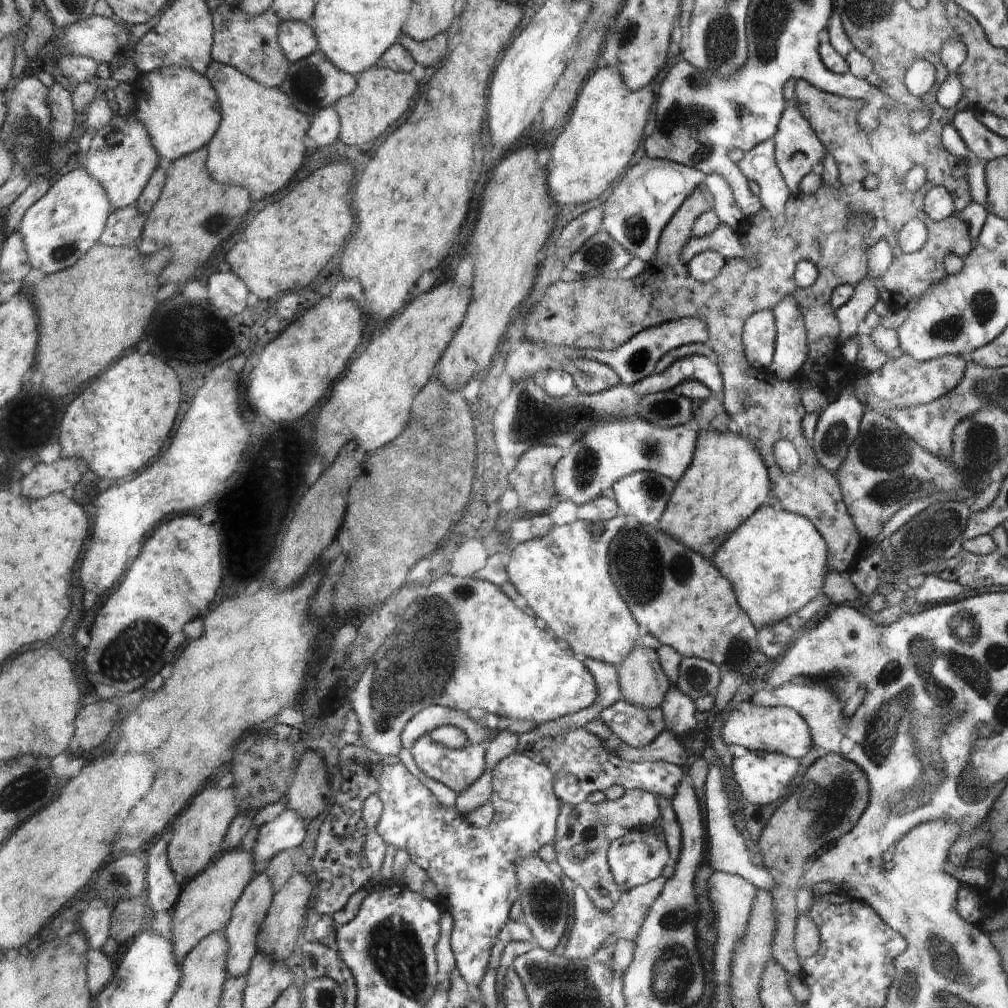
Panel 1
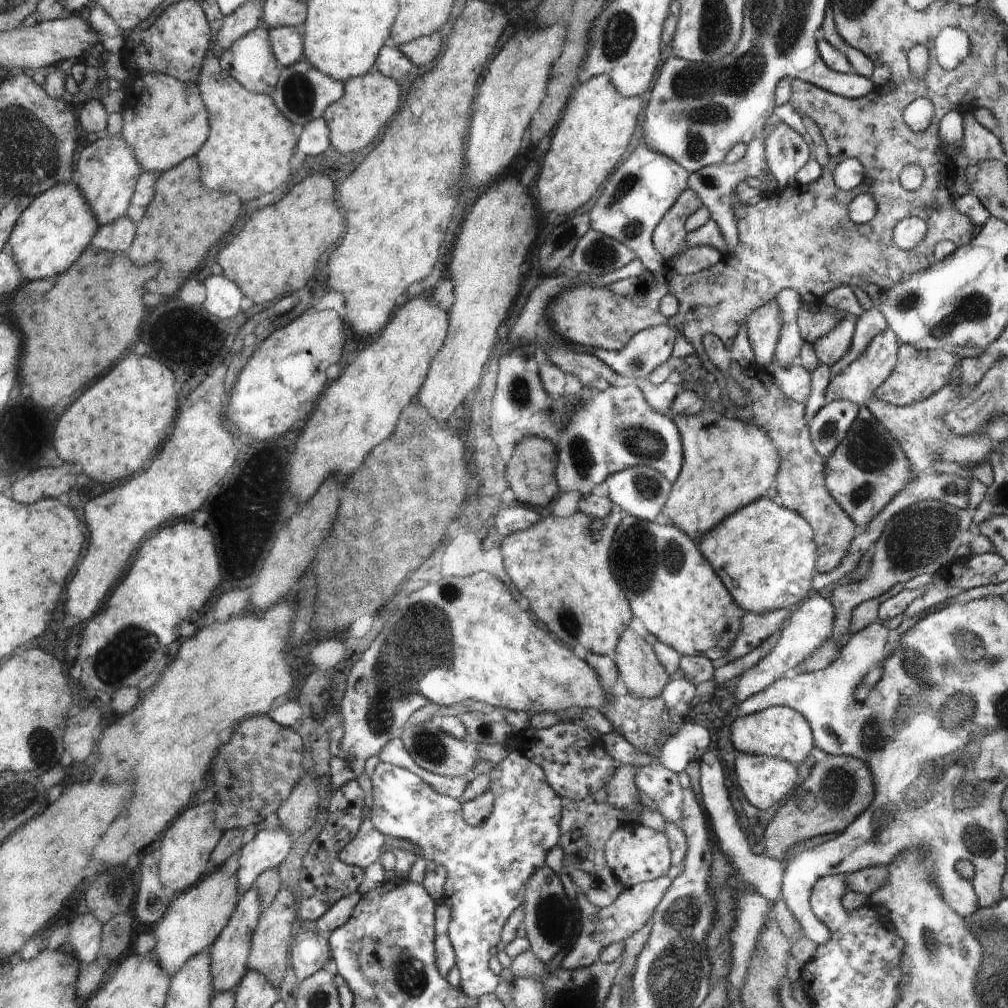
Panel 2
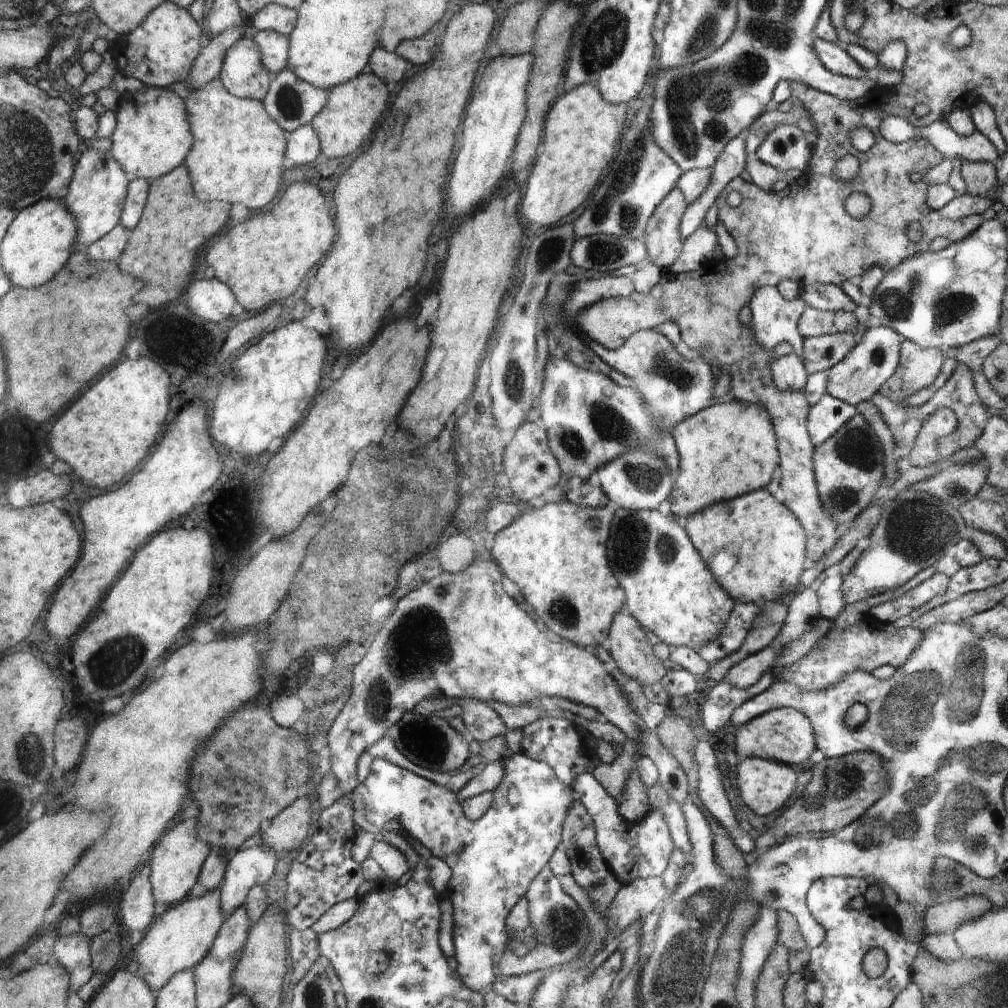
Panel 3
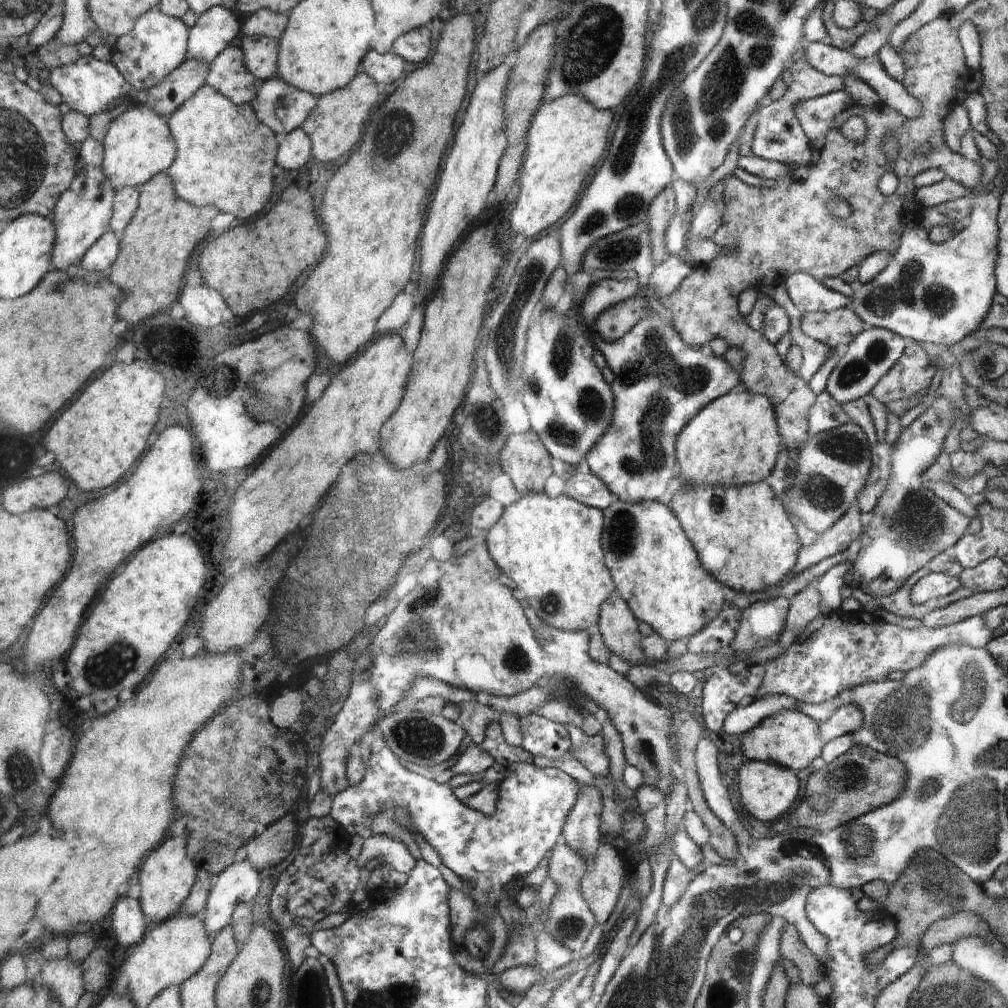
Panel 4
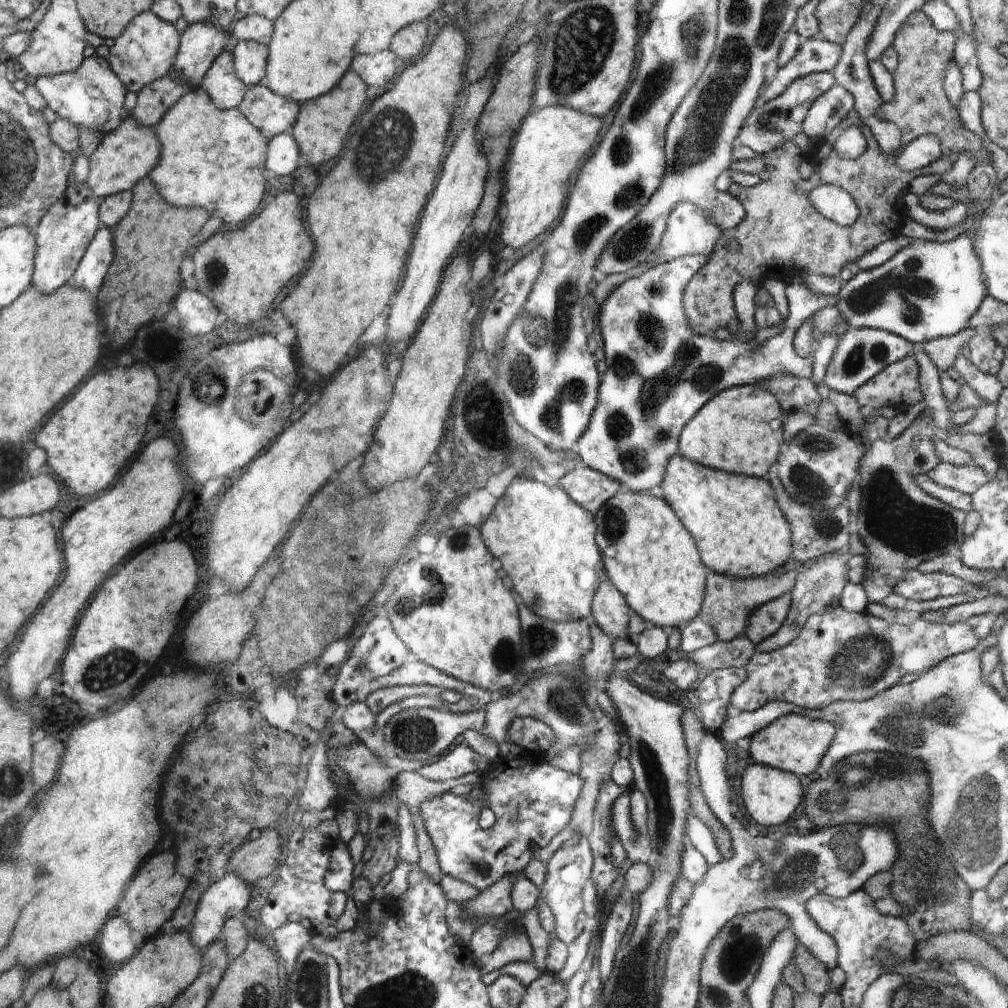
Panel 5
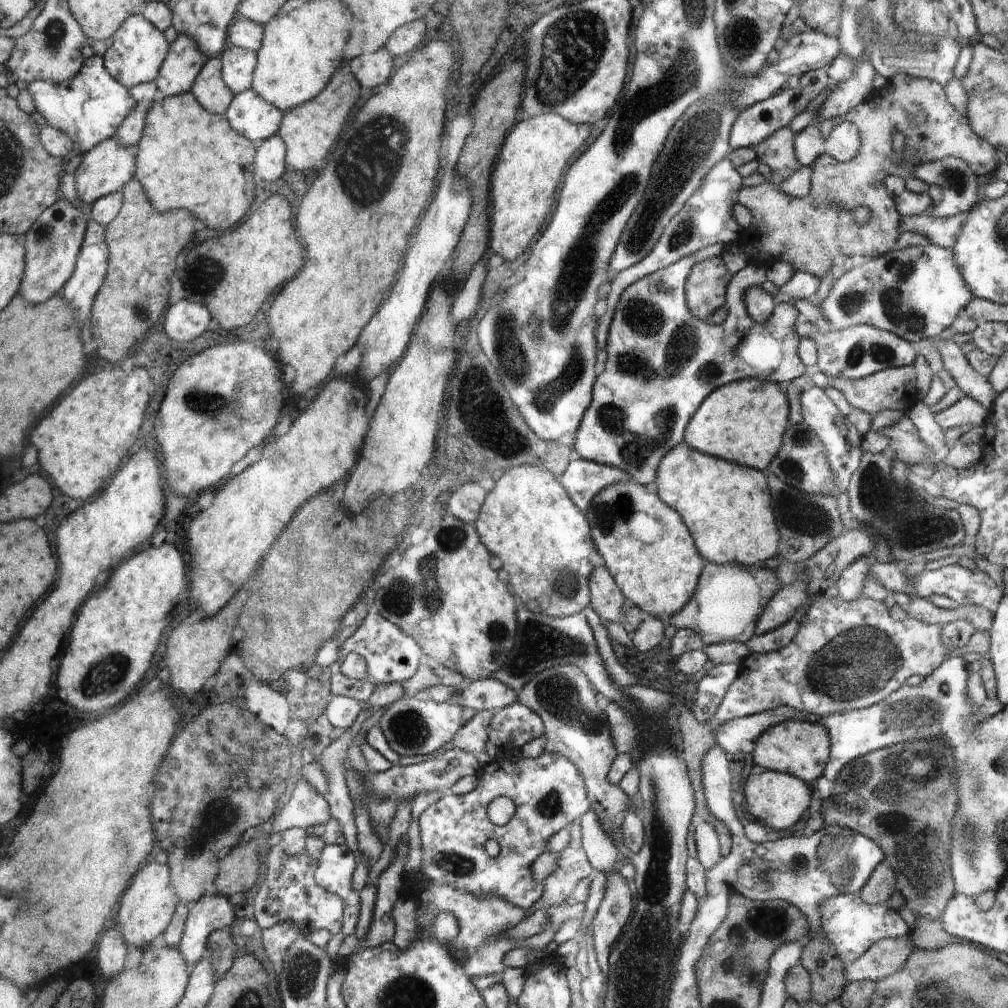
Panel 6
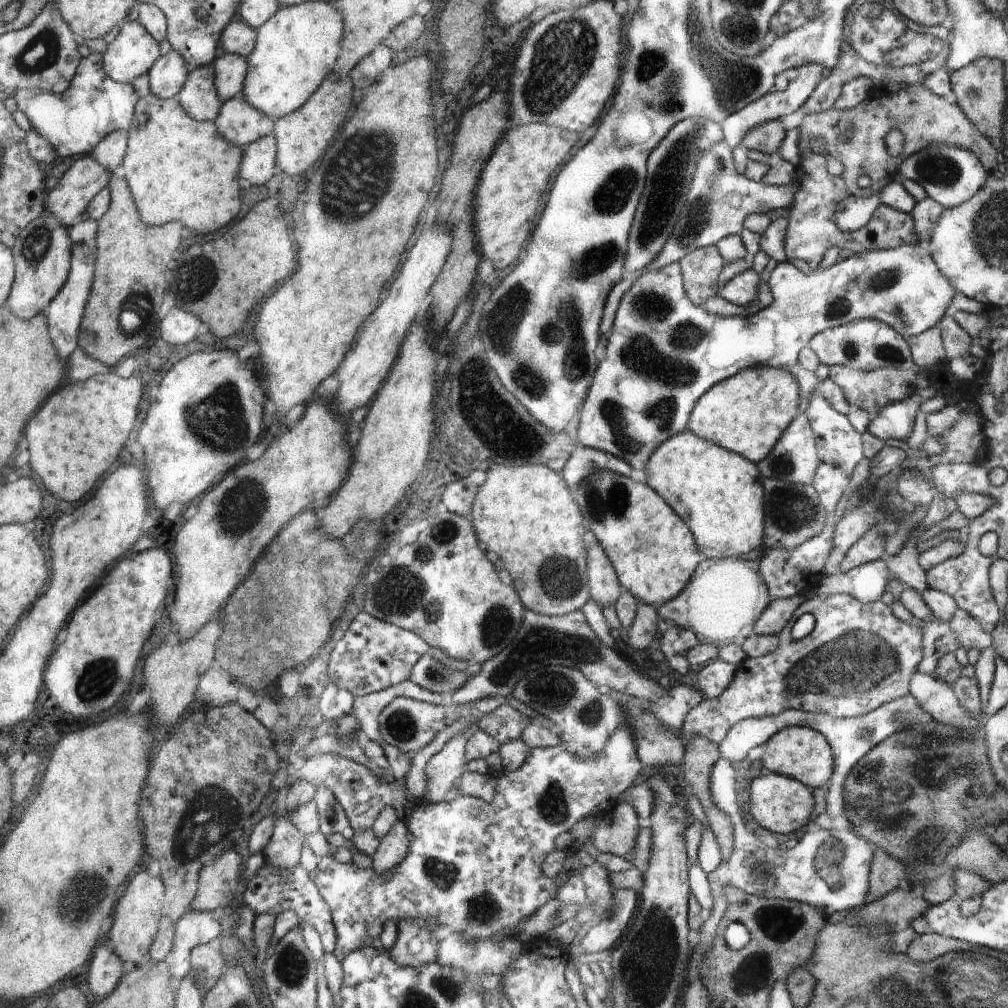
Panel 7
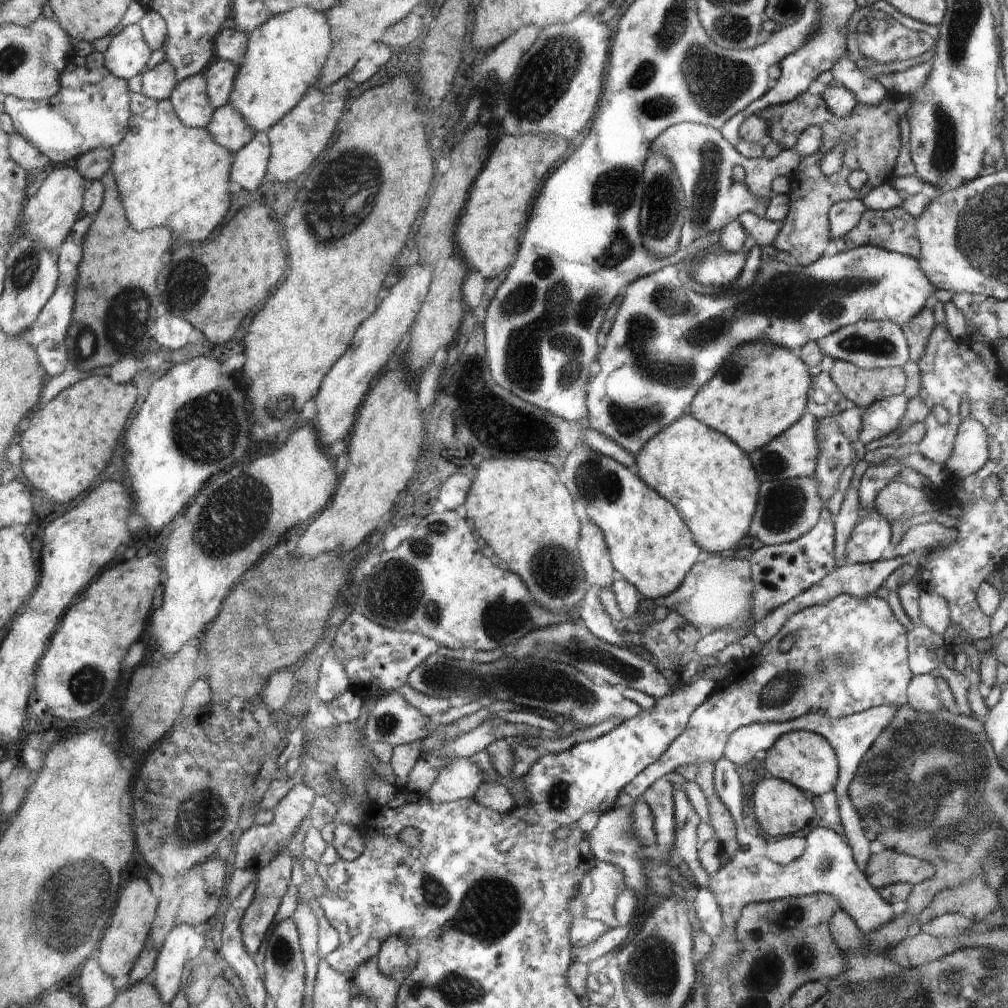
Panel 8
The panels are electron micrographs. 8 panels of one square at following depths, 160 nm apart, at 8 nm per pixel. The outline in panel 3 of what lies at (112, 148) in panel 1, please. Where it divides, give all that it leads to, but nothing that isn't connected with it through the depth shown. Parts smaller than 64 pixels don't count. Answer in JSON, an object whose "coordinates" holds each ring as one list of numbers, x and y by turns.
{"coordinates":[[86,148,82,152,80,165,76,170,76,179,71,185,71,194,64,200,68,210,75,215,80,228,76,254,85,253,88,247,111,233,122,221,130,179,109,151,100,152,100,150]]}

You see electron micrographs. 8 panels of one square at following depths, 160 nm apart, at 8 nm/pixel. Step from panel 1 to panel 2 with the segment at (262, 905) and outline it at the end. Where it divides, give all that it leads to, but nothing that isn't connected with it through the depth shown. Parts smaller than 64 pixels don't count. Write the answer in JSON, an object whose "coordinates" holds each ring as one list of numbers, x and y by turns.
{"coordinates":[[253,887,240,895,234,916,230,918,226,928,219,934,218,940,210,947,211,975,214,979,216,993,238,988,242,976,247,974,246,958,249,957,248,950,251,950,250,934,252,934,252,928,259,924,258,916,260,916,260,901,257,890]]}

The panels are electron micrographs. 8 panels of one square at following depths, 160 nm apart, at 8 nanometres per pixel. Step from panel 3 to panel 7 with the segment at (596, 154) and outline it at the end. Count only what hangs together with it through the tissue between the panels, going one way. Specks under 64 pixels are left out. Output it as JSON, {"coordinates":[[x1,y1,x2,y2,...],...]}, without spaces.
{"coordinates":[[515,124,496,146,495,153,484,167,480,177,479,189,476,190,476,234,480,238,480,250,485,258,492,261,493,268,506,268,518,260,520,252,528,244,530,232,538,222,538,208,544,192,550,188,550,182,558,168,566,162,570,148,576,144,576,132,562,132,546,124]]}

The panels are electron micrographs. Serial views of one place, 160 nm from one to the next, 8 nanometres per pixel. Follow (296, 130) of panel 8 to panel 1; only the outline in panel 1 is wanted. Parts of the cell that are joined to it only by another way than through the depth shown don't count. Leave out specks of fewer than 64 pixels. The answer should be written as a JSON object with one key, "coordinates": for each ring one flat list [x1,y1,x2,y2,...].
{"coordinates":[[381,65,363,70,356,77,356,88,348,96,336,101,334,108,341,122,340,140,344,144,353,144,360,148,360,144,370,143,370,140,378,138,384,130,388,130,398,118,402,118,402,114,410,108,410,100,416,94,418,82,412,74,392,72]]}

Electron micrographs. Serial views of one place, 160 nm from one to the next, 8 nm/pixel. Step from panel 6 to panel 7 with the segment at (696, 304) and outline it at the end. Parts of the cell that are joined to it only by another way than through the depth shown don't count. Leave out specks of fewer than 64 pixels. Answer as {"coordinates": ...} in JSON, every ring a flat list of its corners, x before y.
{"coordinates":[[716,245,700,247,678,262,682,267,683,282,693,303,703,306,708,298,718,296,719,276,724,261]]}

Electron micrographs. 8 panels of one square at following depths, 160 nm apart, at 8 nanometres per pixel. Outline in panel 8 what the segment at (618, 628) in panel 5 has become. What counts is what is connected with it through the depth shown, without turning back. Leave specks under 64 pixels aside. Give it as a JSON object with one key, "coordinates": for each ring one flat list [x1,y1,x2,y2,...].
{"coordinates":[[584,518,582,533,579,536,579,557,583,558,584,574,588,577,591,586,600,590,613,586,614,563,611,561,606,539,602,531,593,523]]}

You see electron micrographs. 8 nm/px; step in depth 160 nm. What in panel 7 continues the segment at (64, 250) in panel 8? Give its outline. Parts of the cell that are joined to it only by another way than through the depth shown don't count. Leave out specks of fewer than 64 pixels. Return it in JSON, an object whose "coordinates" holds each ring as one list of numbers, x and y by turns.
{"coordinates":[[94,219,79,220,79,222,71,229,73,238,73,267,71,277,68,279,67,285,64,286,62,292,56,297,46,309,46,314,50,319,51,335,62,354,62,358,70,358,78,346,80,346,80,323,84,318,86,303,88,302,88,294,90,294,90,286,94,281,94,262,98,254,96,246,96,237,98,236,98,222]]}

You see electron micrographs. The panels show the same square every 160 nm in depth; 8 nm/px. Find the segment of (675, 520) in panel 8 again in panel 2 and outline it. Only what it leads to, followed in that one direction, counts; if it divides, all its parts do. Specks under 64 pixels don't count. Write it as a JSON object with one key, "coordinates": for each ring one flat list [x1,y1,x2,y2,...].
{"coordinates":[[627,515,620,521,609,550,612,574,614,578,620,578,620,586,628,590,628,598,632,598,632,614,640,618,650,634,675,648,681,655,704,655,711,661,727,656,742,629,746,611,732,600,727,586,724,586,692,538,668,521,648,522]]}

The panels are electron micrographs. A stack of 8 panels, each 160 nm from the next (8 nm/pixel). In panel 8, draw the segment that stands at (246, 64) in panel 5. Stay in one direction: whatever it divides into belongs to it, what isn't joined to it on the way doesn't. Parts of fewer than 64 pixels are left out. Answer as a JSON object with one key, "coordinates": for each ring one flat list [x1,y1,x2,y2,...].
{"coordinates":[[216,59,212,66,205,70,207,77,207,95,211,105,221,108,231,100,235,78,238,76,238,67,229,60]]}

